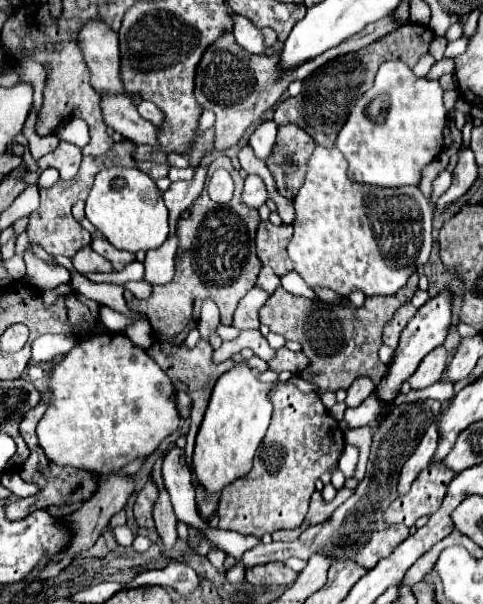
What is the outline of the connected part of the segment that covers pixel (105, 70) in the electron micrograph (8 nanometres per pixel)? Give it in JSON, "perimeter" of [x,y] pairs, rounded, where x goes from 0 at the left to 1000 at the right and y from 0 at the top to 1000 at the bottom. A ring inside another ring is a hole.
{"perimeter":[[[182,31],[166,45],[157,65],[186,118],[190,144],[203,154],[257,154],[248,137],[244,55],[207,31]]]}

